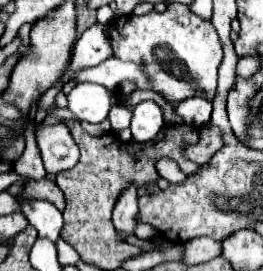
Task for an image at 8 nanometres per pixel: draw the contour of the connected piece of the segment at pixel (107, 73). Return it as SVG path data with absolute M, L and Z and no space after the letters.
M108 58L108 60L100 62L98 66L82 68L76 72L76 76L72 80L78 84L80 82L96 82L110 90L116 88L124 80L134 80L138 84L138 88L150 88L148 78L144 78L144 74L140 74L140 66L136 66L132 62L122 62L118 58Z

